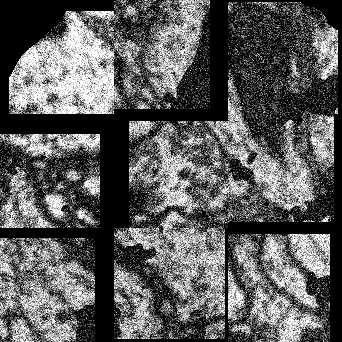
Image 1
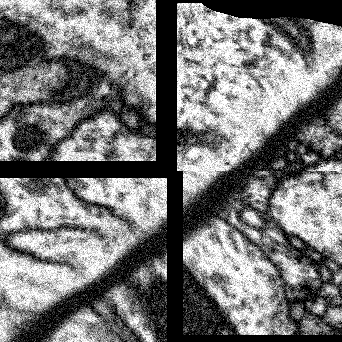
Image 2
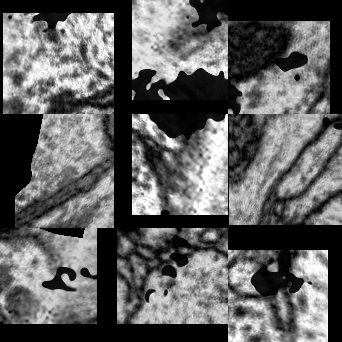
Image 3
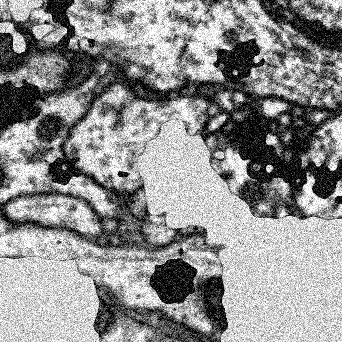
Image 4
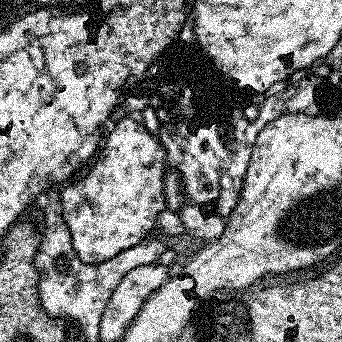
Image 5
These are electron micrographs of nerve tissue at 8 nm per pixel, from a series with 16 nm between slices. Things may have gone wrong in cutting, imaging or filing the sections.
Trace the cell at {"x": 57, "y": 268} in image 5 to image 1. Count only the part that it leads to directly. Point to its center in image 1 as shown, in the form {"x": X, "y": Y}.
{"x": 267, "y": 341}

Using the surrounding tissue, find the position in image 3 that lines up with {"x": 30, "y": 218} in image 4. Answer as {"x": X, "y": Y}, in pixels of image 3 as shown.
{"x": 319, "y": 137}

